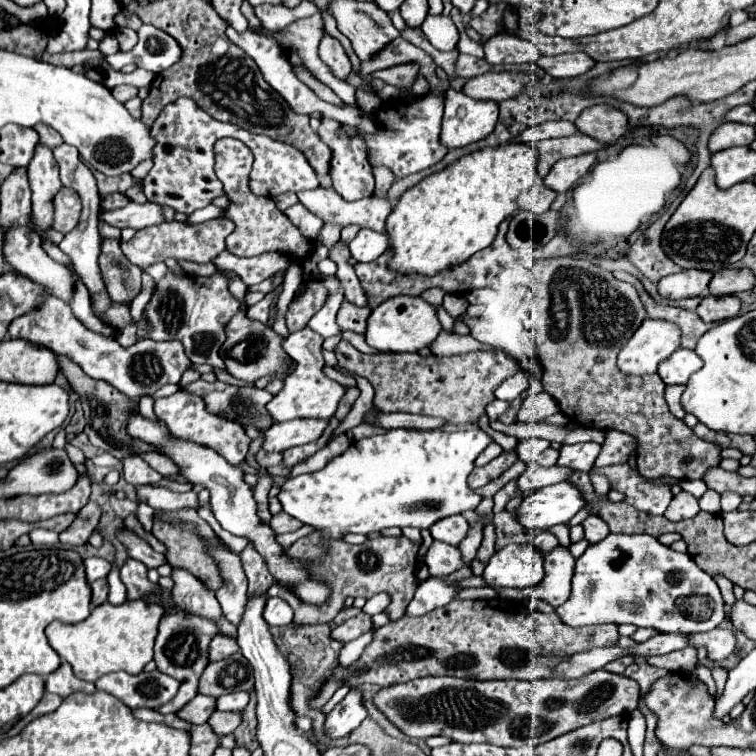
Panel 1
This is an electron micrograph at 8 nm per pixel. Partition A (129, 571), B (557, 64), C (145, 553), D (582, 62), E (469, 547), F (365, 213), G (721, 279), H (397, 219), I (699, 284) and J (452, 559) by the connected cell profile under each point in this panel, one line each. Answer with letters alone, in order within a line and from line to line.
A
B D
C
E
F
G
H
I
J

